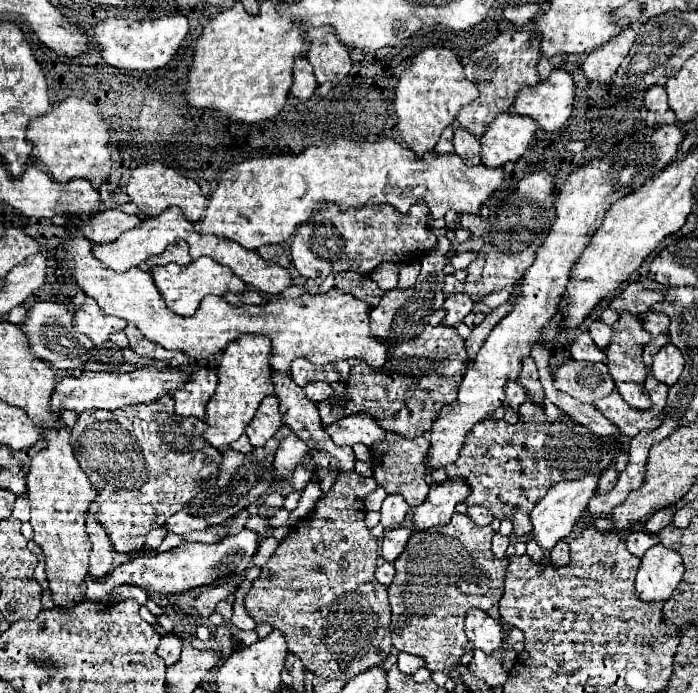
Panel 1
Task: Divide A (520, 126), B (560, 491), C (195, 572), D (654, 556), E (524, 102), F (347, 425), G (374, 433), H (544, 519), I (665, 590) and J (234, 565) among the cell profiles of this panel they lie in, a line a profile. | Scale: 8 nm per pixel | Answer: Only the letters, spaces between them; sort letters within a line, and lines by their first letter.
A
B H
C J
D I
E
F G

